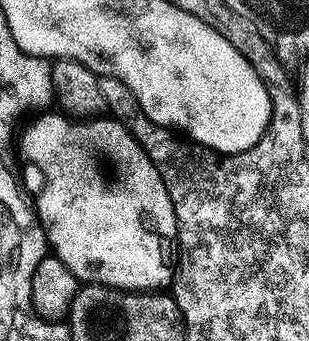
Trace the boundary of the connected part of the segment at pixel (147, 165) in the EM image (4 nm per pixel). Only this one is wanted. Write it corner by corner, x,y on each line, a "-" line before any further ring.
44,112
41,118
36,118
24,130
24,135
20,138
20,150
24,153
24,158
28,162
33,162
34,165
40,169
40,174
44,177
44,191
37,196
36,202
34,198
34,209
36,217
40,220
40,225
44,228
44,236
48,240
51,253
58,260
62,260
62,264
66,264
66,268
70,268
70,272
74,272
74,276
84,284
95,284
97,286
112,286
116,290
139,290
141,292
156,292
161,288
167,287
171,283
172,275
174,273
174,243
176,240
176,217
174,216
174,204
170,200
170,192
166,192
166,184
162,180
162,176
158,172
158,168
150,160
150,156
138,144
136,137
125,128
123,122
111,116
93,116
87,120
73,120
71,117
65,116
63,113
55,112
56,114
48,114
52,112

